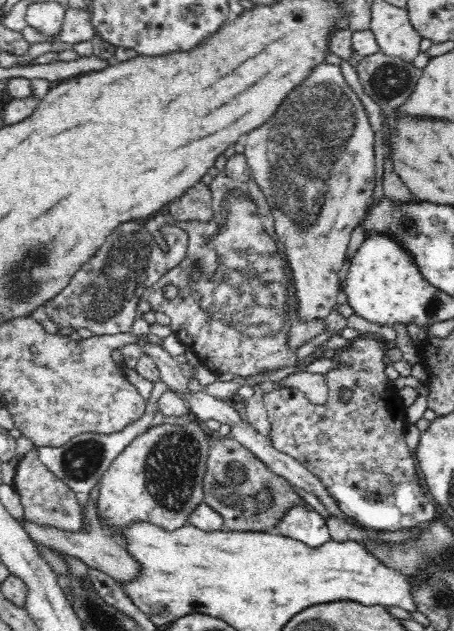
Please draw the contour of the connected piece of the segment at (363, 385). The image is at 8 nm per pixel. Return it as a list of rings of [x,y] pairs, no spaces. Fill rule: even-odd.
[[[375,337],[354,339],[354,341],[352,341],[346,349],[337,351],[334,356],[334,359],[337,362],[342,362],[344,365],[342,365],[342,367],[336,367],[336,369],[332,369],[325,374],[325,380],[327,386],[329,387],[328,400],[326,403],[320,405],[310,402],[303,392],[296,390],[296,387],[276,387],[274,391],[264,394],[263,403],[268,411],[268,419],[270,420],[271,425],[269,433],[269,440],[271,441],[271,444],[278,451],[287,453],[290,457],[296,459],[300,462],[300,464],[302,464],[302,466],[304,466],[304,468],[308,469],[312,475],[316,476],[316,478],[324,484],[328,493],[336,500],[336,503],[339,505],[340,511],[343,515],[351,517],[351,519],[354,519],[361,527],[364,528],[370,528],[376,531],[398,531],[405,530],[410,527],[416,527],[416,525],[419,525],[422,522],[434,519],[434,517],[436,517],[436,505],[434,505],[434,502],[430,501],[430,499],[424,494],[424,489],[420,486],[419,473],[416,472],[416,464],[418,463],[418,460],[412,457],[412,452],[406,445],[404,431],[408,422],[406,421],[406,411],[400,411],[400,409],[402,409],[402,407],[406,407],[406,405],[402,405],[403,398],[400,397],[400,407],[398,407],[396,399],[392,397],[396,389],[386,382],[388,381],[388,377],[385,373],[385,369],[387,367],[386,363],[384,363],[385,353],[386,350],[384,345]],[[343,387],[348,387],[350,392],[352,392],[352,399],[350,399],[348,403],[345,403],[345,401],[341,399]],[[394,417],[400,417],[400,423],[394,423],[394,421],[384,423],[386,419],[394,419]]]

